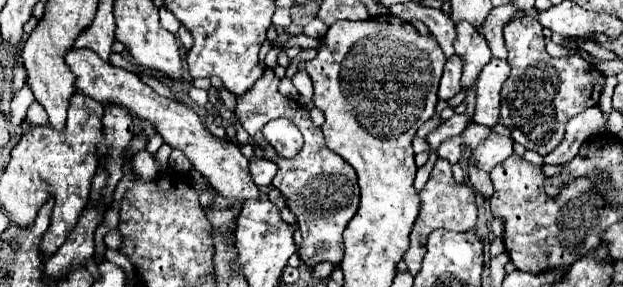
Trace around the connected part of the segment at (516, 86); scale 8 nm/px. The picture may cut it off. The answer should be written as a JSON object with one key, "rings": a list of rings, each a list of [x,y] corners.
{"rings":[[[524,16],[522,20],[512,20],[504,26],[504,38],[508,48],[508,62],[512,66],[510,78],[502,86],[502,120],[500,124],[508,126],[512,130],[512,138],[522,144],[526,150],[536,150],[542,156],[552,152],[564,138],[564,128],[570,118],[580,114],[582,110],[596,106],[600,100],[600,92],[606,84],[604,74],[586,62],[582,56],[572,58],[554,58],[544,50],[544,38],[542,38],[542,26],[532,16]]]}

